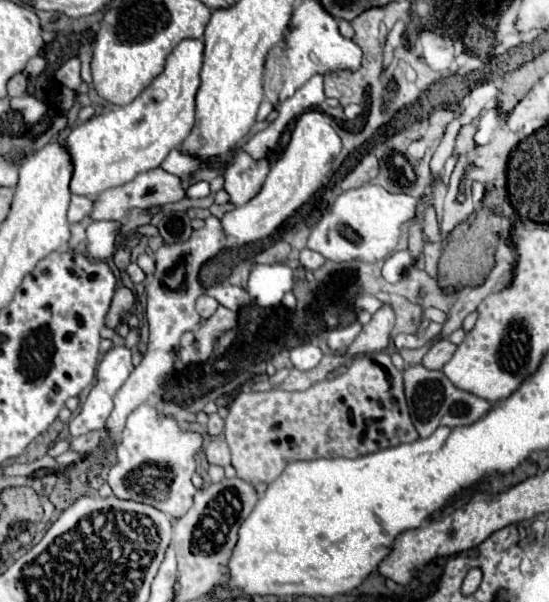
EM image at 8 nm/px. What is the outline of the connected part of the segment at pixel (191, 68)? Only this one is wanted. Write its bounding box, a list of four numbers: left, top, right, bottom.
[63,39,205,197]

